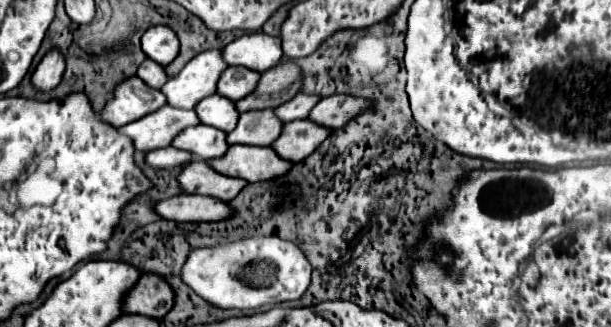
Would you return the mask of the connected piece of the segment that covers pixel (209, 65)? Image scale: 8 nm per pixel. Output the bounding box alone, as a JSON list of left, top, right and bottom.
[161,49,227,109]

